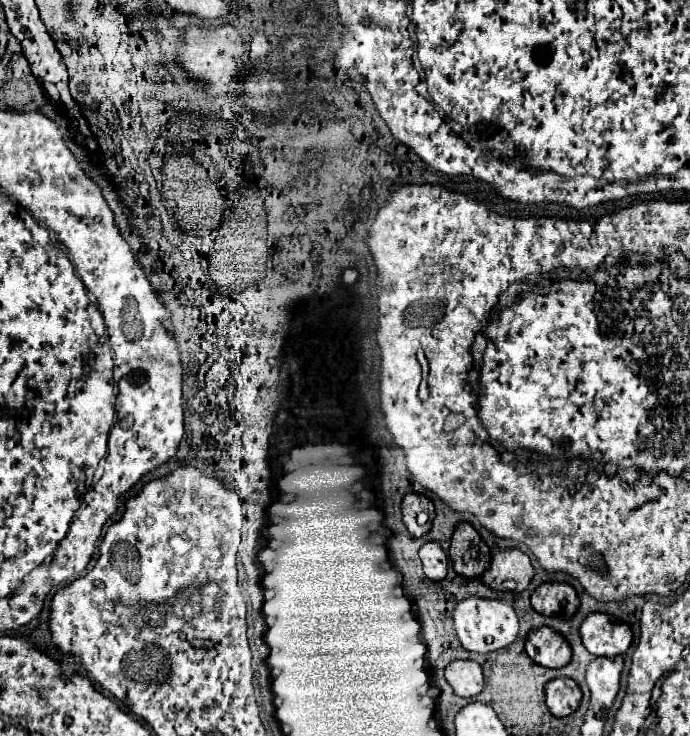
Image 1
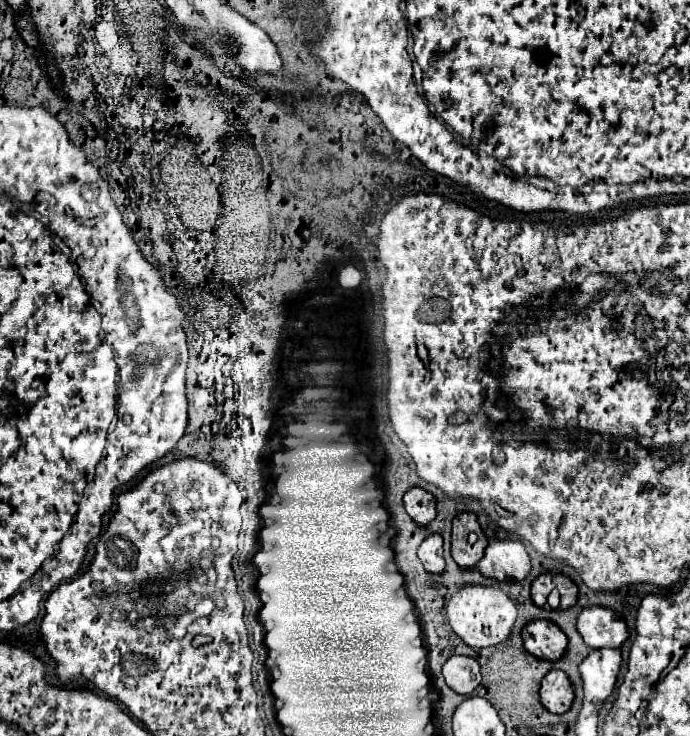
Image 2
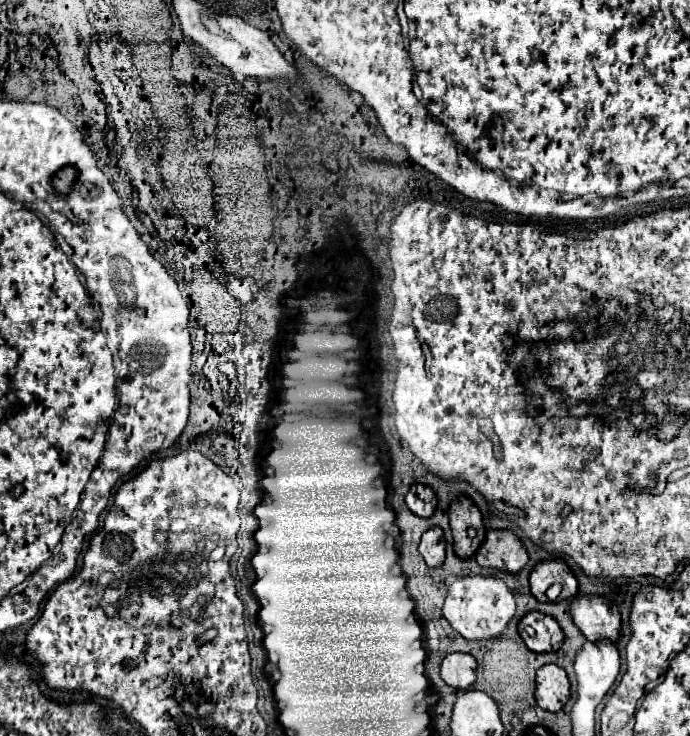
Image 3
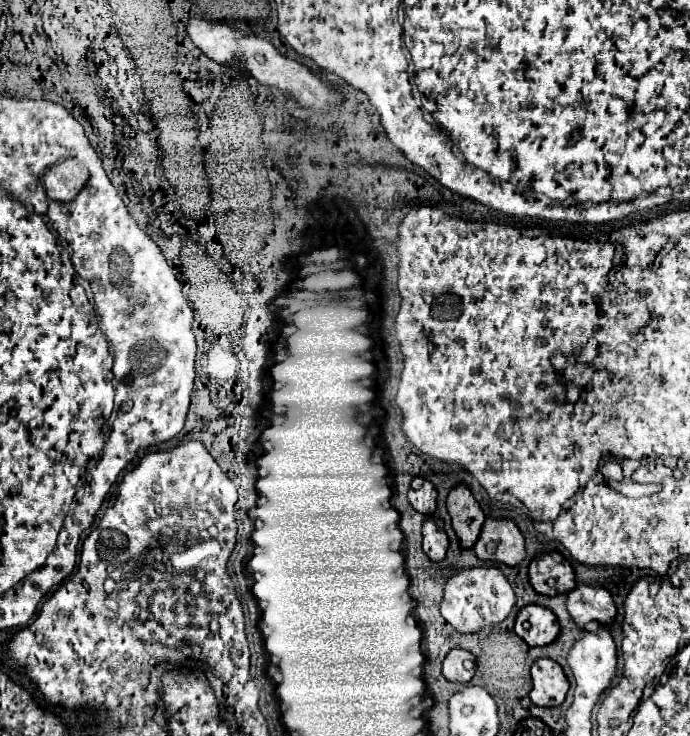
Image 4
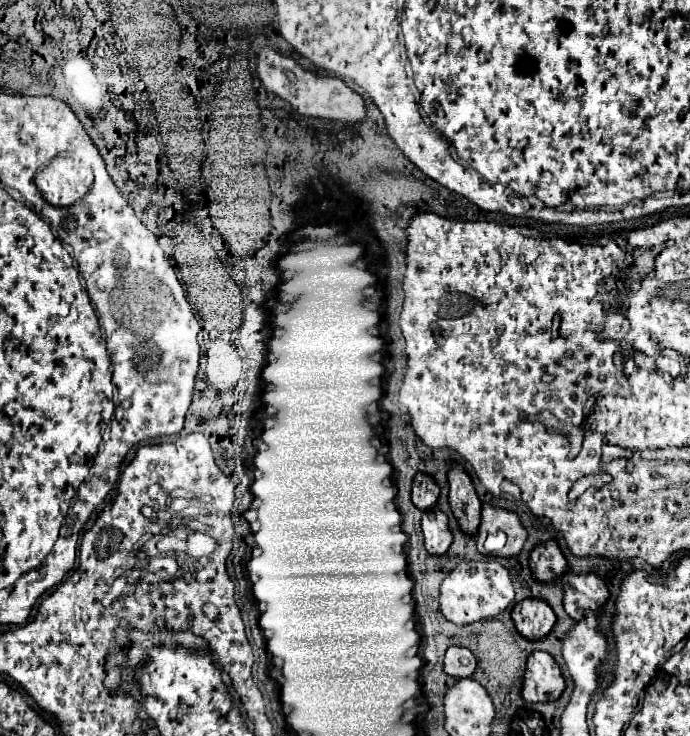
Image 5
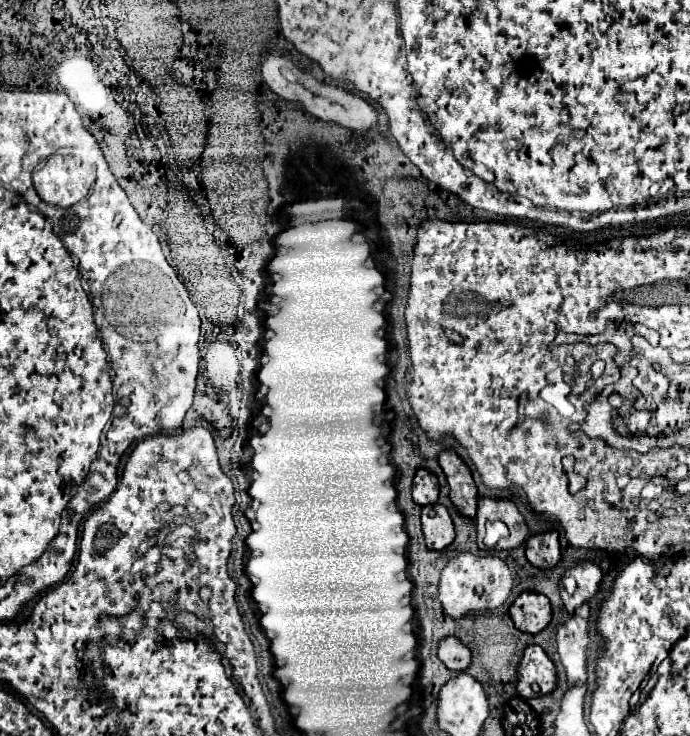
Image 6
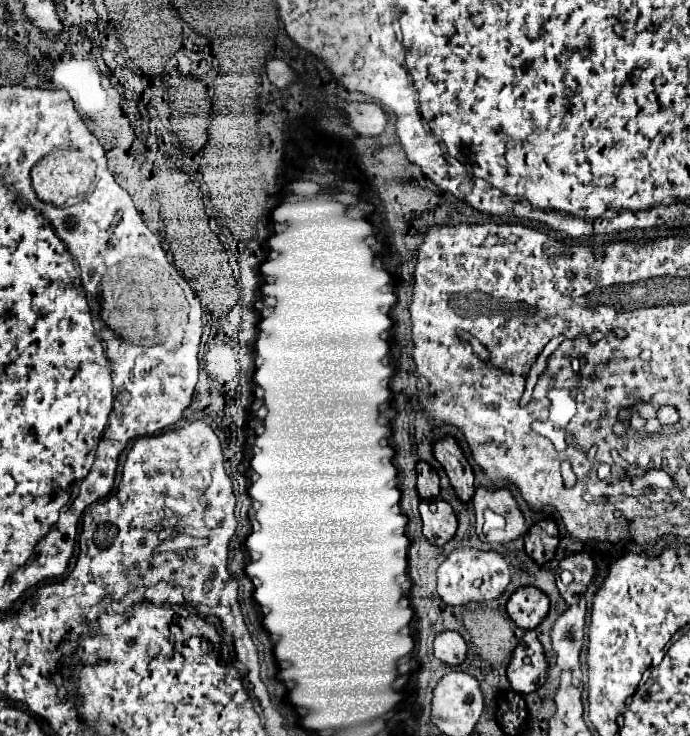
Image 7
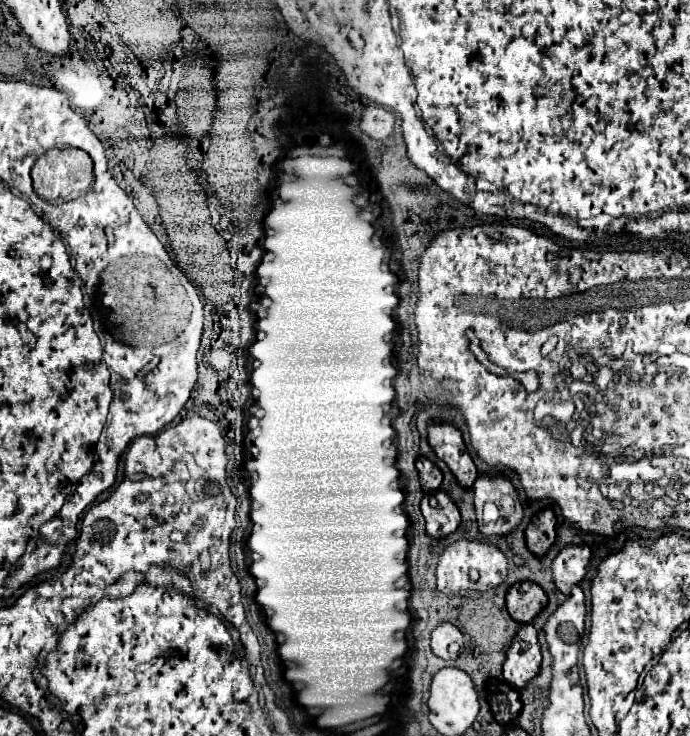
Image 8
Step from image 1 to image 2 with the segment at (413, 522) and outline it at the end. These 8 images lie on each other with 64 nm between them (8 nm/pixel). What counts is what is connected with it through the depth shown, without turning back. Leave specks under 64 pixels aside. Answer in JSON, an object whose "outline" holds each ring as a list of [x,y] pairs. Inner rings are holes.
{"outline":[[[410,488],[404,494],[404,506],[410,518],[420,526],[426,526],[436,516],[436,500],[424,488]]]}

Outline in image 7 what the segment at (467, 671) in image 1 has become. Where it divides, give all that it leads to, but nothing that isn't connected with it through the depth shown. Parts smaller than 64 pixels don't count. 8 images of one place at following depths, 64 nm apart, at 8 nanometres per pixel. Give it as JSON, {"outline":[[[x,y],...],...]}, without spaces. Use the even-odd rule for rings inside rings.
{"outline":[[[446,630],[446,632],[440,632],[436,638],[434,638],[434,656],[450,666],[458,666],[464,662],[464,656],[466,656],[466,642],[464,638],[454,632],[454,630]]]}

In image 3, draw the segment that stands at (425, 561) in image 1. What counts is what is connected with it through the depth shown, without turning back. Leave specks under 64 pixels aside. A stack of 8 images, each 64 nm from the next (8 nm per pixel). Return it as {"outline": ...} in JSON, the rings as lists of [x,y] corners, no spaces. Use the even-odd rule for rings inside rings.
{"outline":[[[432,526],[428,528],[424,534],[422,534],[422,542],[420,542],[420,554],[424,556],[426,564],[432,564],[432,568],[436,566],[442,566],[444,562],[444,552],[446,552],[446,540],[444,540],[444,534],[438,526]]]}

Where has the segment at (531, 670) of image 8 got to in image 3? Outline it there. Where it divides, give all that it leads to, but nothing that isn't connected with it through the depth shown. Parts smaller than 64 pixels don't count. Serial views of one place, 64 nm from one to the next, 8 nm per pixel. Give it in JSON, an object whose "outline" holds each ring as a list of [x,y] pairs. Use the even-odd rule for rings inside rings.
{"outline":[[[544,664],[536,672],[536,692],[534,698],[540,708],[548,712],[558,712],[570,696],[570,684],[564,668],[556,664]]]}

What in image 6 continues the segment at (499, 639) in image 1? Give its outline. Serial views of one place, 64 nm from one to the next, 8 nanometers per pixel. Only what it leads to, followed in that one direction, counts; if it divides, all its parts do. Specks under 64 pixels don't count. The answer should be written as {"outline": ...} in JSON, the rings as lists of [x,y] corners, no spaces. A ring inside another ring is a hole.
{"outline":[[[460,552],[448,560],[440,576],[440,602],[446,614],[452,618],[460,618],[470,612],[480,610],[494,610],[502,606],[512,590],[512,574],[504,560],[498,556],[478,556],[472,552]]]}

